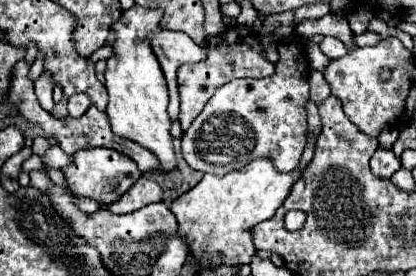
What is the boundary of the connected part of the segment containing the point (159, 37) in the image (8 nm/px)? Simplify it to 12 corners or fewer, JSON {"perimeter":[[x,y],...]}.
{"perimeter":[[183,32],[147,36],[169,86],[169,116],[179,114],[177,68],[199,62],[205,50]]}

